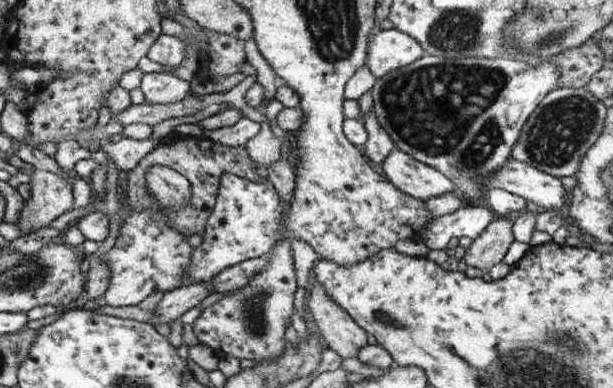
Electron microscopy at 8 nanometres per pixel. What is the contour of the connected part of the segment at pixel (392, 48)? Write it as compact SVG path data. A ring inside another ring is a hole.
M392 28L371 36L365 65L380 78L426 55L416 38Z

